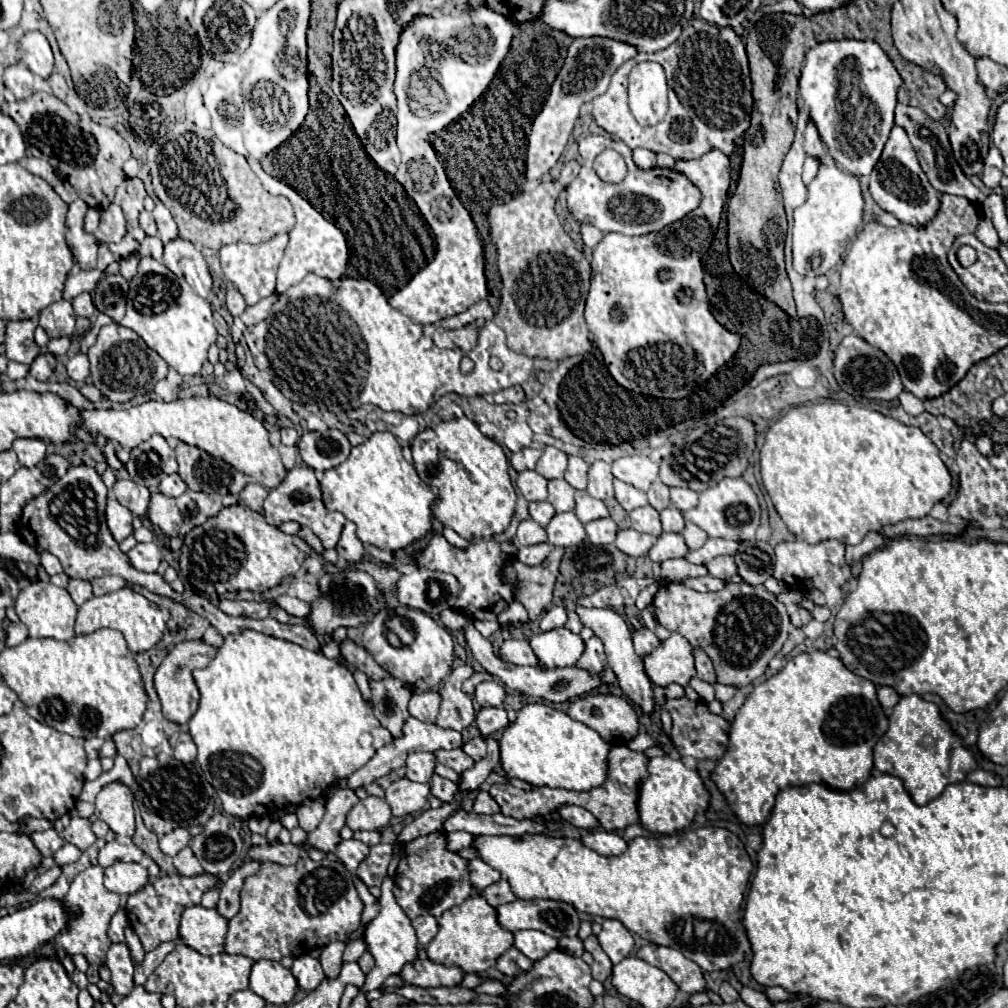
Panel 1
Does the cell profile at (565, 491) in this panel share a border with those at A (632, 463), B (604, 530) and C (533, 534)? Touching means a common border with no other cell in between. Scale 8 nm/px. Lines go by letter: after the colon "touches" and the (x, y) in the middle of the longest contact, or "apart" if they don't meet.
A: apart
B: apart
C: apart

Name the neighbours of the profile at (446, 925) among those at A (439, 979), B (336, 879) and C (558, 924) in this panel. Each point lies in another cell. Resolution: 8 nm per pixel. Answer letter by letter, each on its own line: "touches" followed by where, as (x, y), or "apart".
A: touches (447, 965)
B: apart
C: touches (499, 923)

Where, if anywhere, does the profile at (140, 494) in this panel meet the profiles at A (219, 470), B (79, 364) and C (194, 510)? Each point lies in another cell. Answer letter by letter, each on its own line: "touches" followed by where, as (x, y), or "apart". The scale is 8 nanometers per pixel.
A: apart
B: apart
C: touches (148, 505)

